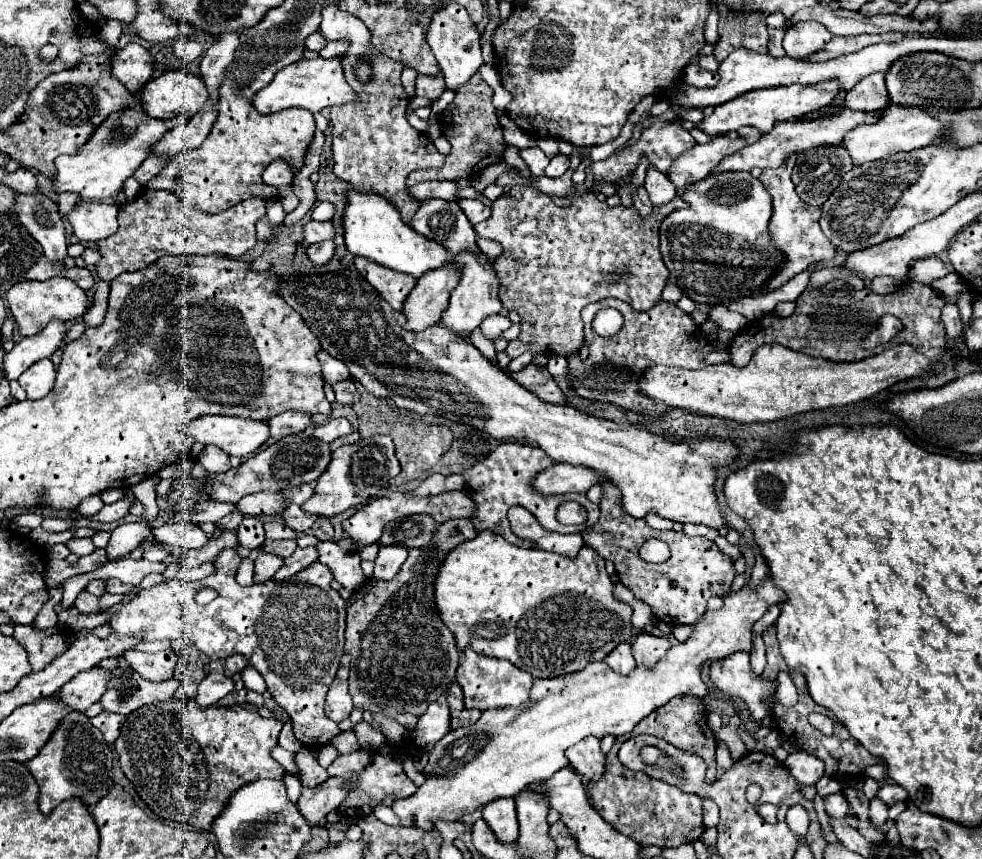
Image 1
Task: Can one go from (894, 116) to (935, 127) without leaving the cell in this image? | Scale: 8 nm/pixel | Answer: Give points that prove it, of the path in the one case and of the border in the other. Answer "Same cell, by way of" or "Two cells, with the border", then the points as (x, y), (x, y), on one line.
Same cell, by way of (901, 127), (931, 125)

